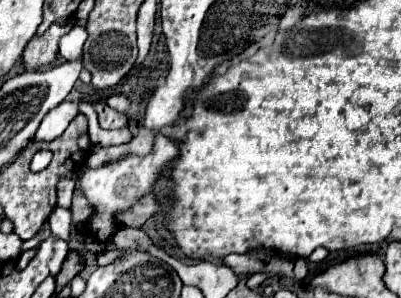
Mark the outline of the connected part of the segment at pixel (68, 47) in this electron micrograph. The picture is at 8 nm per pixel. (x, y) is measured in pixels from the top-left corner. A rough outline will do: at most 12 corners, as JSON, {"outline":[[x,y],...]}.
{"outline":[[84,22],[64,34],[58,42],[58,54],[74,60],[82,54],[86,42]]}

